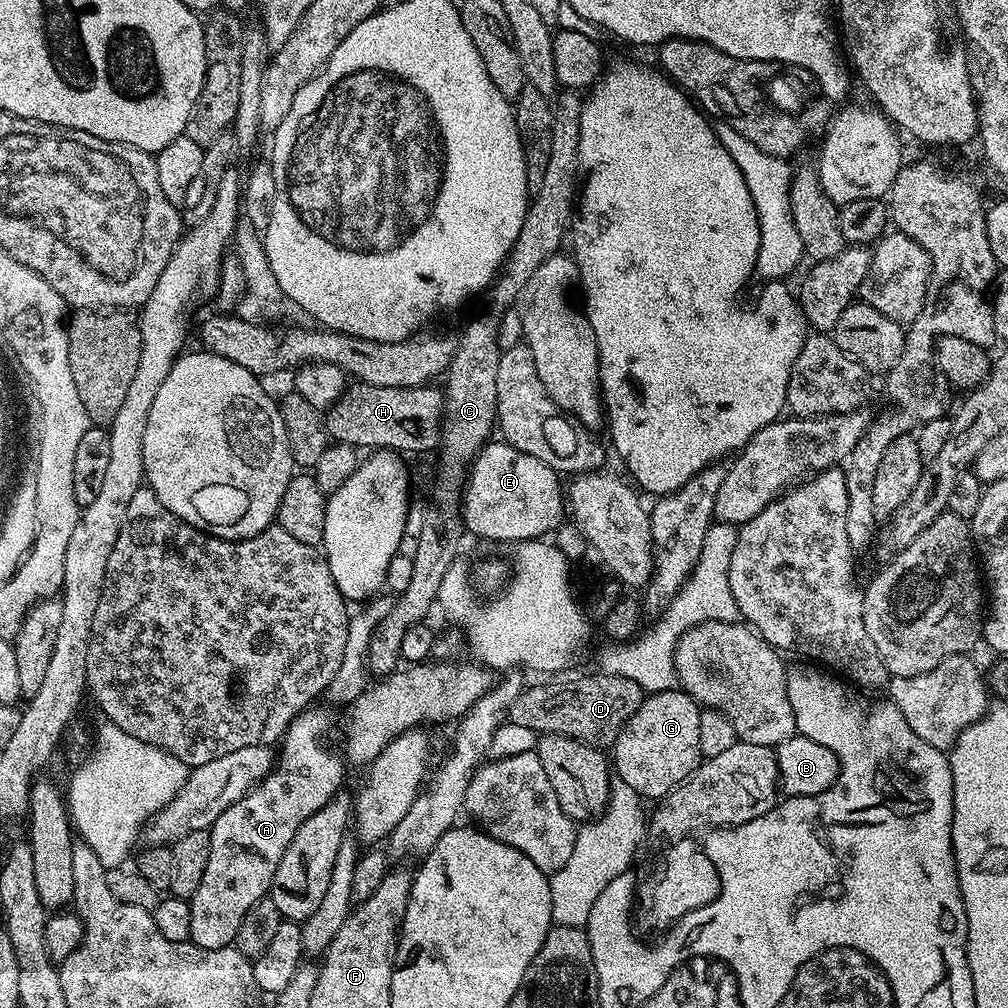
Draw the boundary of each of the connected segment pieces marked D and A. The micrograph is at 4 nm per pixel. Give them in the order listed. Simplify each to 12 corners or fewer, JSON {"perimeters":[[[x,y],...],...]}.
{"perimeters":[[[633,679],[529,683],[507,723],[611,749],[642,706]],[[292,719],[272,773],[212,823],[191,943],[227,948],[290,838],[343,789],[332,724]]]}

